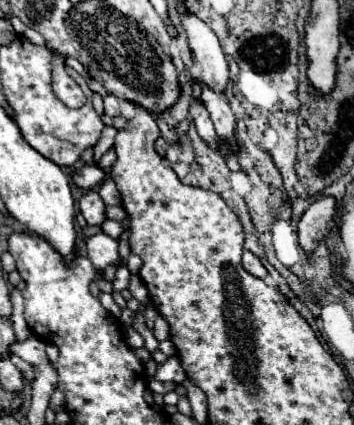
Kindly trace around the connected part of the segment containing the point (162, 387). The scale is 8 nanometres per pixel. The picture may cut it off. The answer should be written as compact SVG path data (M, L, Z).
M151 377L148 381L148 388L155 393L166 394L176 388L176 383L174 382L160 382L155 377Z

